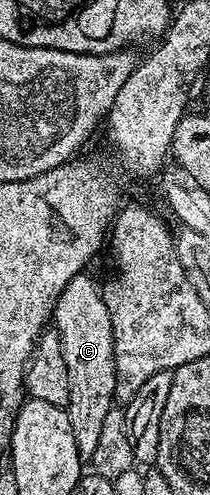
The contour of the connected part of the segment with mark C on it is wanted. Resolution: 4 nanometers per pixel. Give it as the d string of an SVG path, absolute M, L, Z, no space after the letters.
M84 272L67 284L56 302L51 317L54 329L63 342L63 358L71 383L71 398L66 412L71 418L75 442L83 458L92 457L99 442L100 429L107 414L114 407L117 389L117 371L114 368L114 338L110 312L103 302L100 287Z

